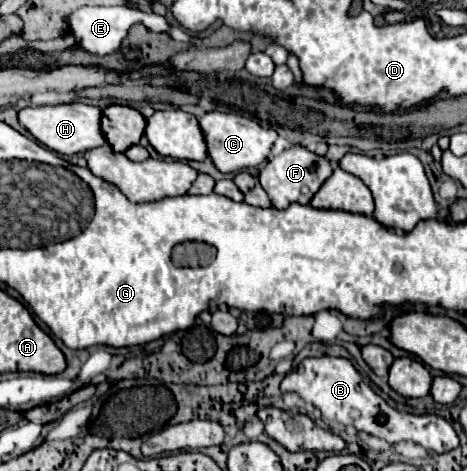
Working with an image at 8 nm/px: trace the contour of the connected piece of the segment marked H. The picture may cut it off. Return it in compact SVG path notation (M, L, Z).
M72 102L72 104L60 104L60 106L36 106L36 108L24 108L20 110L20 124L44 146L50 150L72 156L72 154L82 154L86 150L98 148L106 144L106 138L100 128L102 120L102 110L98 106L88 106L82 102Z

